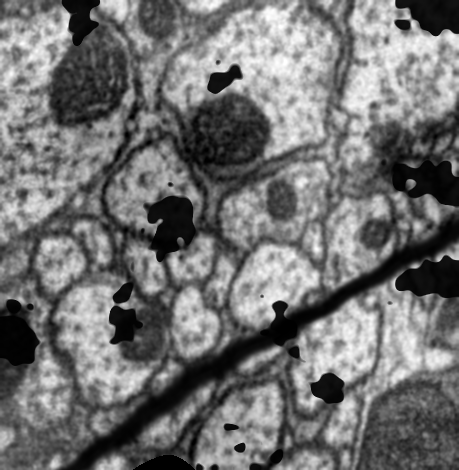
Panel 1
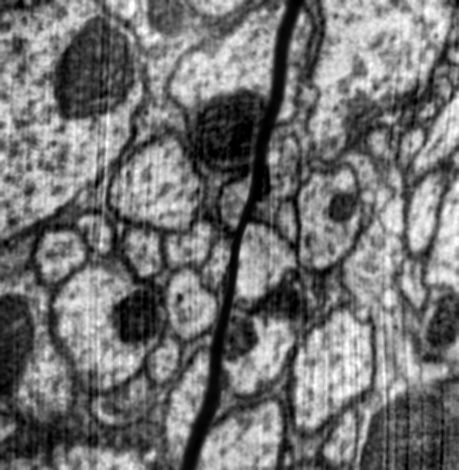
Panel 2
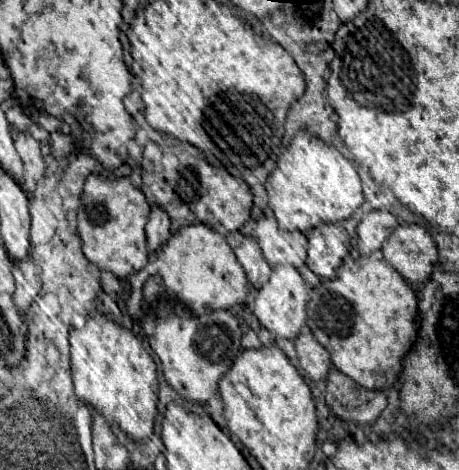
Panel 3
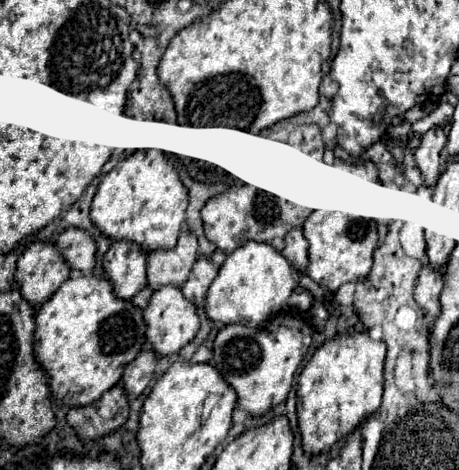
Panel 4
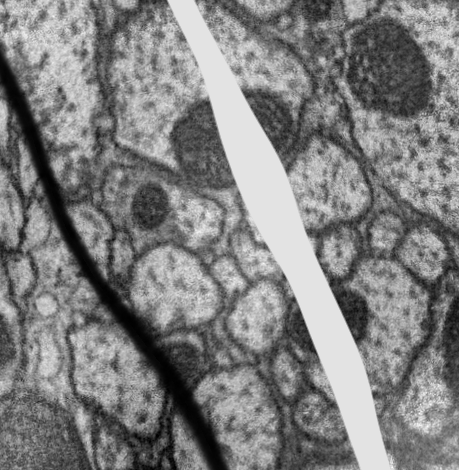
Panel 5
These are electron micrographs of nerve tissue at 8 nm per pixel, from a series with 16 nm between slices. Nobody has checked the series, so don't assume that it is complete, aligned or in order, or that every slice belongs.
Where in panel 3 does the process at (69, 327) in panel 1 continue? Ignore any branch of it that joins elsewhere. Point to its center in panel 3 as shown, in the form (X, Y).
(366, 317)

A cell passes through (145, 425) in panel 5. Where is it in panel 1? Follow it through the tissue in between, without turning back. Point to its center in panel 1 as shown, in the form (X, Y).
(340, 345)

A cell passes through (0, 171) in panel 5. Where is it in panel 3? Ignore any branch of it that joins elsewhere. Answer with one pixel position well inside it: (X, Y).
(12, 204)

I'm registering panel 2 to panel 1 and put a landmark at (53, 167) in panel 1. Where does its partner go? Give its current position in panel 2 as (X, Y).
(61, 163)

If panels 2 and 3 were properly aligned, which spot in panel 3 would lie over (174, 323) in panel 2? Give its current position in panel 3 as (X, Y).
(298, 319)

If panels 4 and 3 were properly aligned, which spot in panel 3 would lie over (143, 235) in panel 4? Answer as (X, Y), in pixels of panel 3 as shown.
(311, 220)

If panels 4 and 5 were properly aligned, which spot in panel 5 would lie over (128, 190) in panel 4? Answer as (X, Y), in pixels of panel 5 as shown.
(338, 175)

